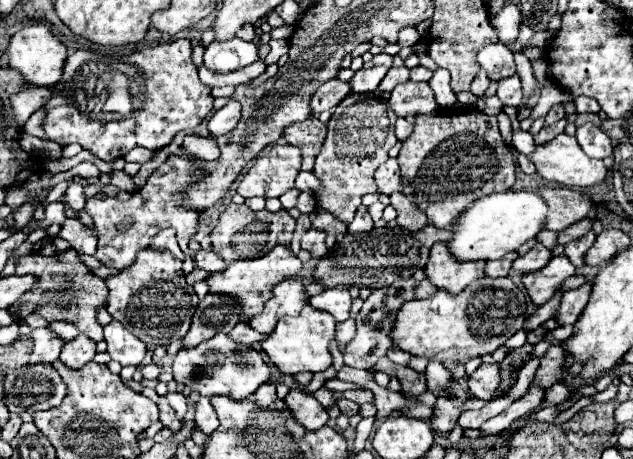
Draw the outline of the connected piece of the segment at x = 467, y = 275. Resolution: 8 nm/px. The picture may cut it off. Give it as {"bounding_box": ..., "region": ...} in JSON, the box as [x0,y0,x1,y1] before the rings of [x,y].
{"bounding_box":[426,242,484,294],"region":[[[436,242],[426,264],[426,276],[434,286],[460,294],[468,284],[484,276],[484,266],[484,260],[460,262],[448,252],[448,242]]]}

